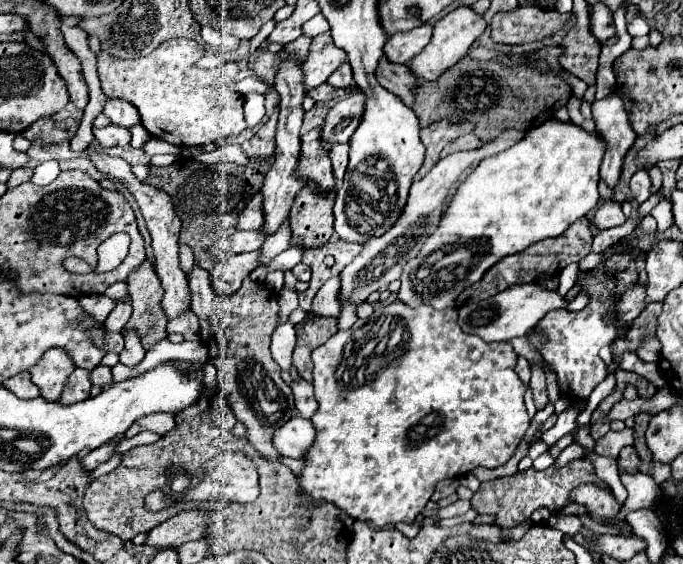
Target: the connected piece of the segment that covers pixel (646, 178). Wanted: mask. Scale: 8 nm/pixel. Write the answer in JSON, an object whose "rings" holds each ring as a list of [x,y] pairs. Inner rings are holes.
{"rings":[[[646,169],[634,173],[634,177],[630,179],[630,189],[632,189],[632,193],[634,193],[638,203],[644,203],[650,197],[650,193],[652,193],[652,181],[650,181],[650,175],[648,175]]]}

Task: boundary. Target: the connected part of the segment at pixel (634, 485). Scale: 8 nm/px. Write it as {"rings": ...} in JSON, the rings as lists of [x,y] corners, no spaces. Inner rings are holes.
{"rings":[[[622,473],[620,475],[624,487],[628,489],[628,497],[624,501],[624,507],[622,507],[610,522],[620,521],[626,518],[628,513],[632,511],[638,511],[642,507],[650,507],[654,509],[662,497],[662,491],[660,491],[660,485],[650,477],[650,475],[644,475],[644,473],[636,473],[636,475],[628,475],[628,473]]]}

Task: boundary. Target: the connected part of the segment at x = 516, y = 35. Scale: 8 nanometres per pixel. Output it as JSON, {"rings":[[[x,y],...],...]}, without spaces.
{"rings":[[[518,7],[514,11],[498,11],[492,19],[494,43],[524,45],[542,41],[560,31],[572,13],[560,13],[544,7]]]}

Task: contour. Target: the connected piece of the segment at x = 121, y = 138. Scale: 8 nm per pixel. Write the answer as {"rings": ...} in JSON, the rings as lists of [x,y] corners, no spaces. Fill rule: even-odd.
{"rings":[[[114,123],[104,127],[104,129],[94,129],[94,137],[102,147],[114,147],[114,145],[128,145],[132,135],[130,129],[126,127],[116,127]]]}

